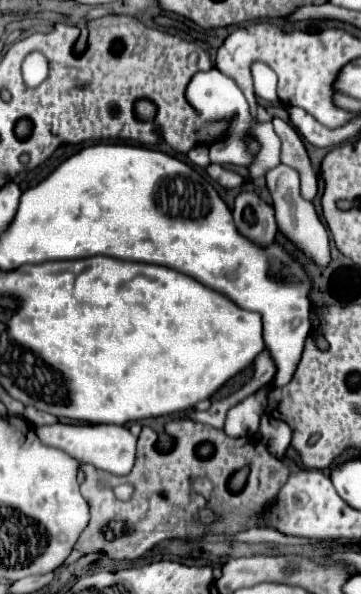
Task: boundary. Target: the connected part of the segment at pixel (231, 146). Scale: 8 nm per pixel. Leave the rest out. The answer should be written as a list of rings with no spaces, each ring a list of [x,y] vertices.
[[[230,137],[226,141],[218,141],[210,145],[210,159],[214,161],[236,161],[230,165],[242,165],[248,167],[252,161],[252,155],[246,149],[246,143],[242,137]]]

